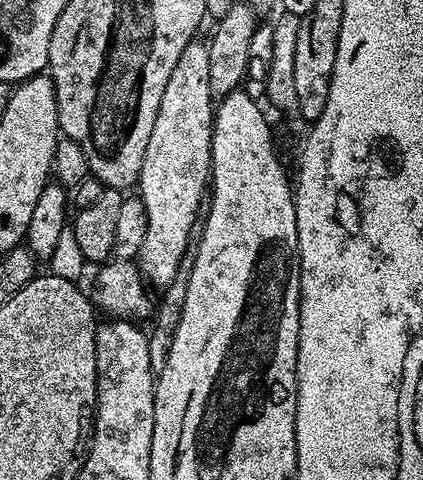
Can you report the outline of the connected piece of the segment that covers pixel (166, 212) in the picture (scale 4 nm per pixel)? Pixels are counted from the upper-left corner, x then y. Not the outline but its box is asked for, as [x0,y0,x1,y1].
[136,40,216,288]

